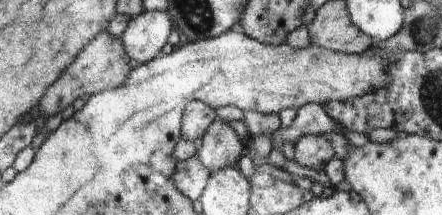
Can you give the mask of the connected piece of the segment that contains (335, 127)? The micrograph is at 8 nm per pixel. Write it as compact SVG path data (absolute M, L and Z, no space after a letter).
M310 102L297 109L296 117L286 132L286 138L294 145L301 135L326 135L334 131L343 132L343 129L326 113L323 105Z

